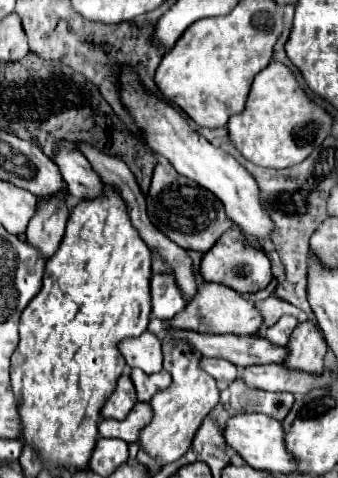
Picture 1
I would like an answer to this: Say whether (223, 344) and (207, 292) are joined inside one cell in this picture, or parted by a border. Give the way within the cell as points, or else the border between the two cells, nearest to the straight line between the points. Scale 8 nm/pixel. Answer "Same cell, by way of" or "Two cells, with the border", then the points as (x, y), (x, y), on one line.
Two cells, with the border (168, 329), (195, 331), (196, 333), (209, 333), (214, 335), (230, 334), (242, 336), (254, 334)

